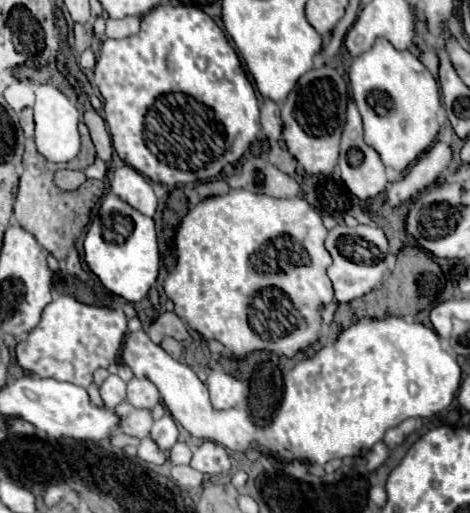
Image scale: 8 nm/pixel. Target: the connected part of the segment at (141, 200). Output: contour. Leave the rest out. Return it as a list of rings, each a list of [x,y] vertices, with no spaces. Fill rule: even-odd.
[[[121,166],[111,176],[111,192],[119,196],[123,202],[131,204],[135,210],[143,212],[145,216],[153,216],[157,210],[157,196],[151,188],[151,182],[141,176],[131,166]]]

